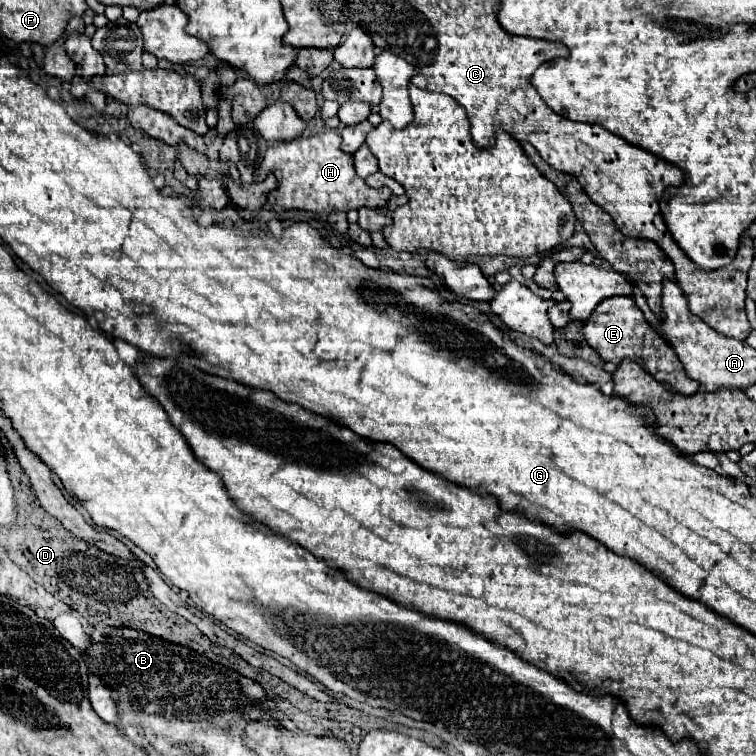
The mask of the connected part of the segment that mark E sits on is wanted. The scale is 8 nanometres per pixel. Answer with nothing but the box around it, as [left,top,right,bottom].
[583,297,657,365]

